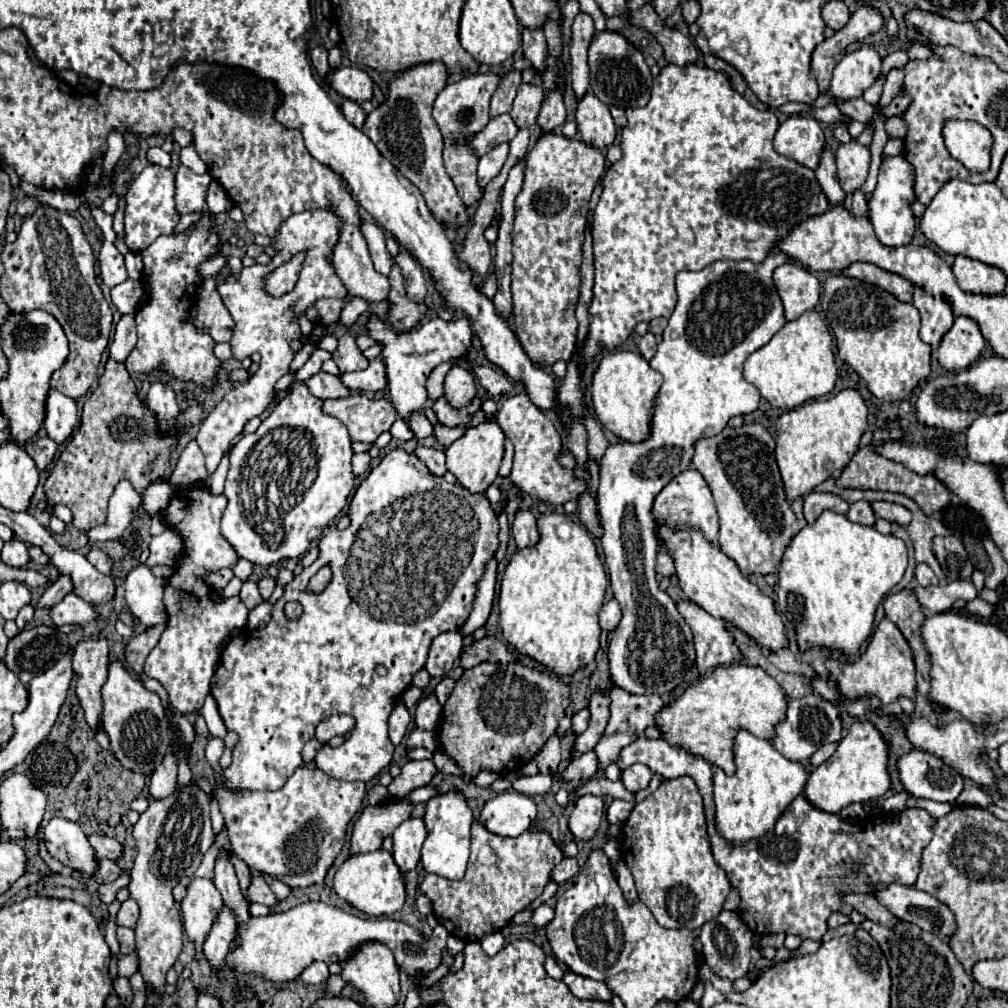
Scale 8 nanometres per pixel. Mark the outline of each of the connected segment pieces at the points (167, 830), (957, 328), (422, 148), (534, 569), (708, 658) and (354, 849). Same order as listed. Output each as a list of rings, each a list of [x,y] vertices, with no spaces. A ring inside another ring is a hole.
[[[189,783],[177,787],[177,791],[165,799],[151,799],[147,811],[141,813],[139,821],[133,825],[133,837],[137,843],[137,857],[127,889],[141,909],[135,927],[137,953],[141,959],[139,973],[147,989],[159,995],[165,993],[165,973],[177,961],[183,947],[183,923],[171,891],[179,883],[181,871],[195,871],[203,853],[213,843],[209,797],[195,783]]]
[[[955,317],[953,327],[943,335],[937,361],[947,371],[961,371],[975,363],[985,347],[979,325],[969,317]]]
[[[443,61],[413,65],[393,79],[389,79],[385,101],[373,109],[363,125],[363,133],[375,143],[385,159],[389,159],[423,195],[429,211],[445,225],[459,225],[467,221],[465,205],[457,195],[453,181],[443,167],[443,135],[437,131],[431,109],[433,99],[447,85],[449,71]]]
[[[547,513],[537,519],[537,529],[539,543],[517,549],[505,567],[499,625],[519,653],[557,671],[557,675],[571,675],[593,661],[599,651],[597,613],[605,599],[607,577],[593,537],[573,517]]]
[[[681,601],[677,603],[677,607],[693,631],[699,673],[705,673],[711,667],[741,659],[741,653],[733,637],[729,635],[725,621],[711,617],[699,605],[689,601]]]
[[[393,801],[381,807],[363,809],[359,821],[353,827],[351,837],[351,853],[367,853],[381,847],[383,839],[391,835],[405,819],[411,815],[411,805]]]

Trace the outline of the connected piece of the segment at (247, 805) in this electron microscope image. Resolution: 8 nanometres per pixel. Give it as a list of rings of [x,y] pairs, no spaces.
[[[209,735],[207,747],[205,747],[205,757],[207,757],[209,765],[215,769],[215,781],[217,781],[217,791],[219,791],[219,793],[215,791],[215,797],[219,801],[219,809],[225,817],[225,827],[227,827],[235,857],[245,861],[249,869],[255,869],[257,873],[267,873],[289,887],[309,887],[315,883],[323,883],[329,867],[333,865],[333,861],[337,859],[339,851],[345,845],[347,827],[349,827],[351,819],[355,817],[355,813],[361,809],[361,803],[367,795],[365,783],[363,781],[347,783],[347,781],[339,781],[339,779],[325,775],[317,767],[315,769],[299,767],[289,777],[289,781],[277,791],[241,791],[235,795],[225,789],[219,789],[221,767],[217,765],[217,761],[223,753],[221,743],[223,743],[223,739]]]

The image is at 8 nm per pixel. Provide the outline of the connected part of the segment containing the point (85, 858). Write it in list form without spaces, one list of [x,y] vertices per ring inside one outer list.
[[[55,817],[43,827],[43,839],[53,859],[69,865],[85,877],[93,875],[97,867],[95,851],[77,823]]]

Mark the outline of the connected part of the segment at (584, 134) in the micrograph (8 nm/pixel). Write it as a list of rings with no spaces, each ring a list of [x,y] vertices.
[[[591,91],[579,101],[577,111],[577,129],[581,139],[597,149],[605,149],[615,141],[615,123],[605,103],[601,103]]]

